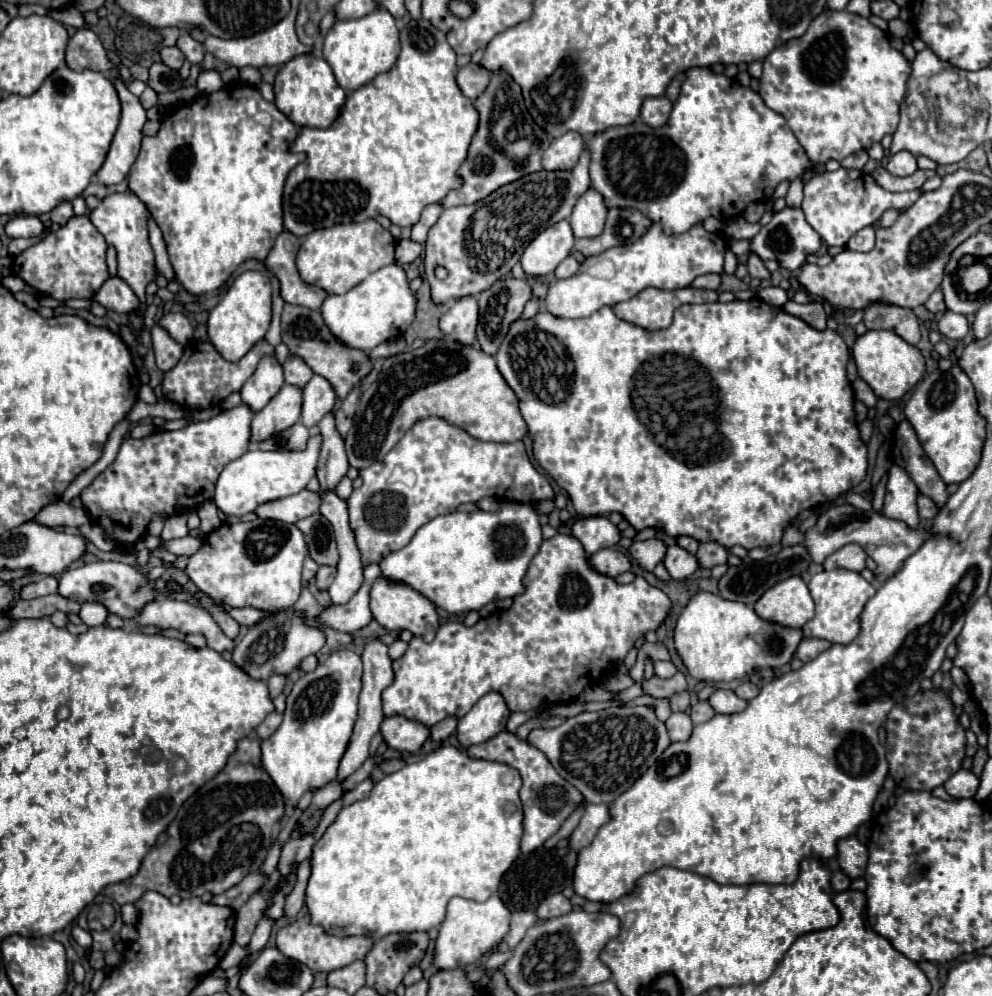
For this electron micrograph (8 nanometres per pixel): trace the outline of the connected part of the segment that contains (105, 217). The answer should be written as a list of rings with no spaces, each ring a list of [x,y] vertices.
[[[111,193],[101,199],[97,209],[89,213],[91,223],[99,229],[99,233],[105,237],[107,245],[113,245],[117,251],[117,275],[133,289],[133,293],[145,303],[145,287],[157,279],[155,269],[155,255],[153,247],[149,243],[149,219],[151,213],[147,205],[135,195],[135,193]]]

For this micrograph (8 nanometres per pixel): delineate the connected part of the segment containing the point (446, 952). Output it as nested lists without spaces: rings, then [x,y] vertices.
[[[493,895],[483,903],[453,897],[447,905],[447,917],[435,941],[435,967],[463,969],[471,963],[477,963],[493,945],[497,945],[509,933],[509,925],[511,925],[511,911],[505,907],[499,895]]]

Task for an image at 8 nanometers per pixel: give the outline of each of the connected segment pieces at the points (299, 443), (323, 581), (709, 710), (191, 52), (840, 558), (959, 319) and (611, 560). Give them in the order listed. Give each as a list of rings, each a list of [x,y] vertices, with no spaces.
[[[295,423],[293,427],[265,439],[265,441],[259,441],[257,443],[257,449],[285,449],[285,451],[293,451],[293,449],[301,449],[305,447],[307,443],[307,437],[309,437],[309,429],[303,425],[303,423]]]
[[[321,565],[319,571],[317,571],[317,587],[323,591],[329,587],[329,583],[333,583],[335,579],[335,567],[329,567],[329,565]]]
[[[699,701],[697,705],[693,705],[693,707],[691,707],[689,715],[691,715],[693,723],[695,723],[695,725],[699,725],[699,723],[709,721],[709,719],[715,715],[715,711],[713,711],[713,707],[711,707],[707,701]]]
[[[183,33],[183,35],[181,35],[181,39],[177,41],[177,47],[183,51],[183,55],[185,55],[193,65],[197,65],[197,63],[203,61],[203,55],[205,55],[203,43],[195,41],[189,33]]]
[[[851,543],[851,545],[845,545],[839,551],[831,553],[823,561],[823,567],[827,571],[837,569],[837,567],[843,567],[843,569],[849,569],[849,571],[863,571],[865,569],[865,559],[867,559],[867,555],[865,555],[863,547]]]
[[[945,311],[945,315],[939,319],[937,325],[939,325],[939,333],[943,333],[949,339],[963,339],[969,331],[969,323],[965,315],[953,311]]]
[[[615,547],[601,549],[601,551],[593,553],[589,557],[589,561],[599,573],[609,575],[609,577],[617,577],[619,573],[625,573],[631,569],[631,559],[627,557],[627,553],[615,549]]]

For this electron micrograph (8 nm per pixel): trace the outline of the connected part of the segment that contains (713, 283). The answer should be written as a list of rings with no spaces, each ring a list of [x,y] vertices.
[[[701,275],[693,281],[691,287],[699,287],[699,289],[713,289],[717,291],[721,285],[721,275]]]

